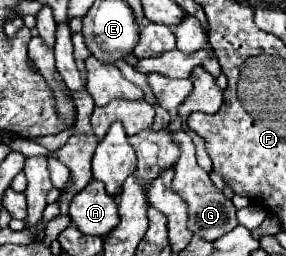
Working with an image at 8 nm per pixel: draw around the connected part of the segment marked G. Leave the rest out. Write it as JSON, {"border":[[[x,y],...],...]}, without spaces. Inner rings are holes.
{"border":[[[174,130],[172,136],[176,136],[176,144],[180,144],[180,158],[174,164],[174,180],[172,180],[172,190],[182,196],[182,200],[188,204],[188,228],[192,234],[204,238],[204,240],[216,240],[222,234],[230,232],[232,228],[238,226],[236,220],[236,208],[232,200],[228,200],[210,180],[208,172],[204,172],[196,164],[196,154],[194,154],[194,144],[192,138],[184,130]]]}

